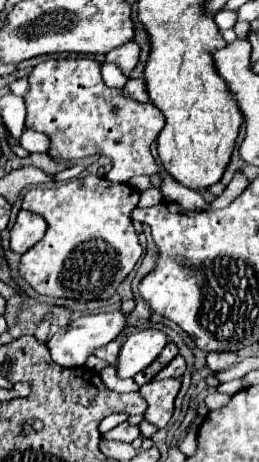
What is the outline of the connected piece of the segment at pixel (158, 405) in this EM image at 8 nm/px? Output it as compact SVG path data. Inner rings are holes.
M168 378L162 381L152 380L140 387L140 395L146 399L148 409L144 413L144 419L156 425L158 429L166 427L172 413L174 413L174 401L181 388L181 381L176 378Z

